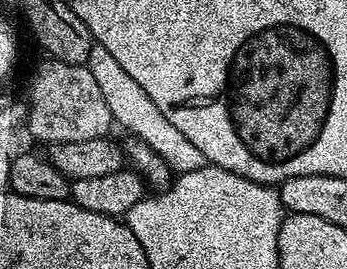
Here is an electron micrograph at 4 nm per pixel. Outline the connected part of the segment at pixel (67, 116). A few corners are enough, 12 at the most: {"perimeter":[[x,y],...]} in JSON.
{"perimeter":[[46,59],[30,81],[38,141],[76,143],[111,131],[85,65]]}

